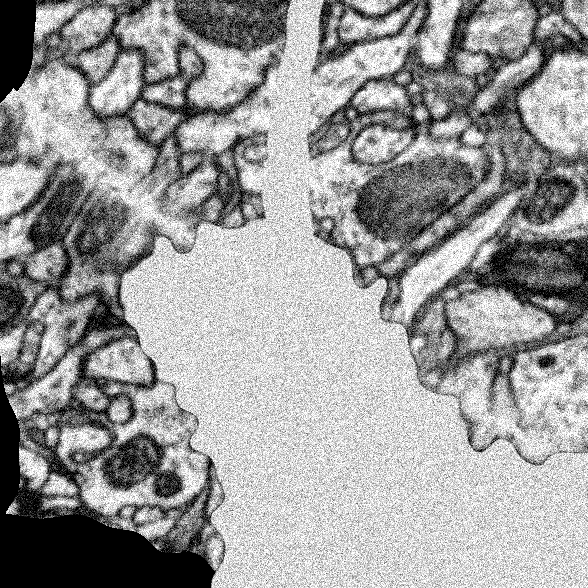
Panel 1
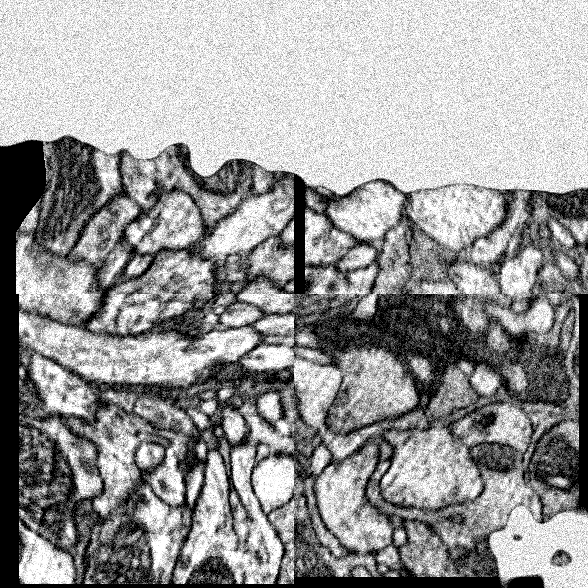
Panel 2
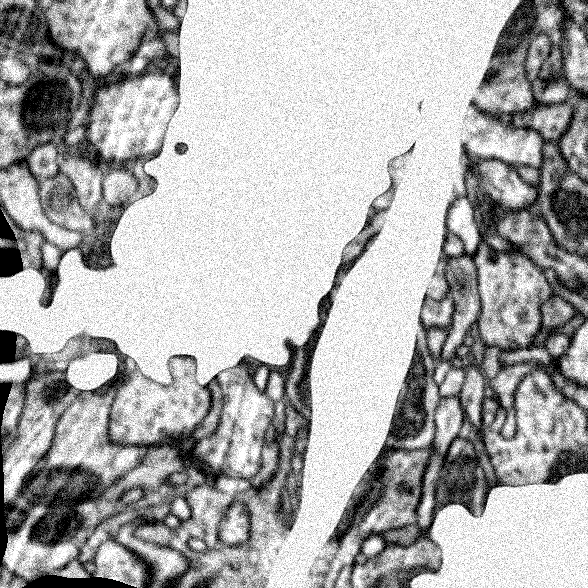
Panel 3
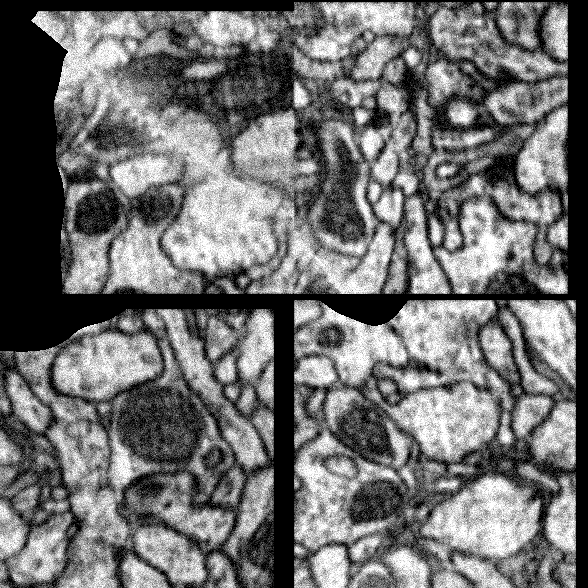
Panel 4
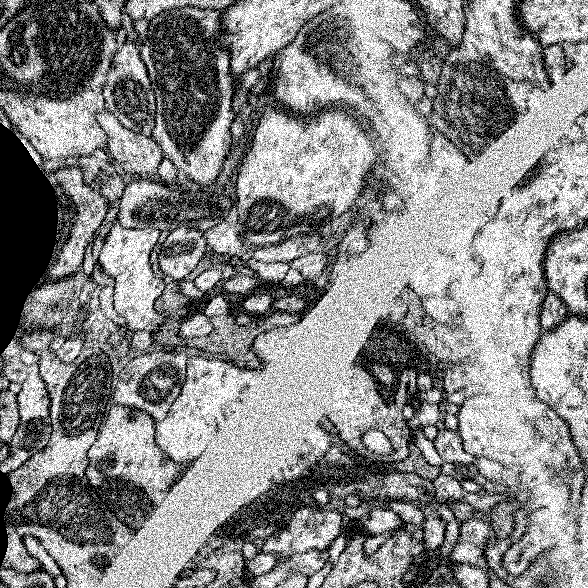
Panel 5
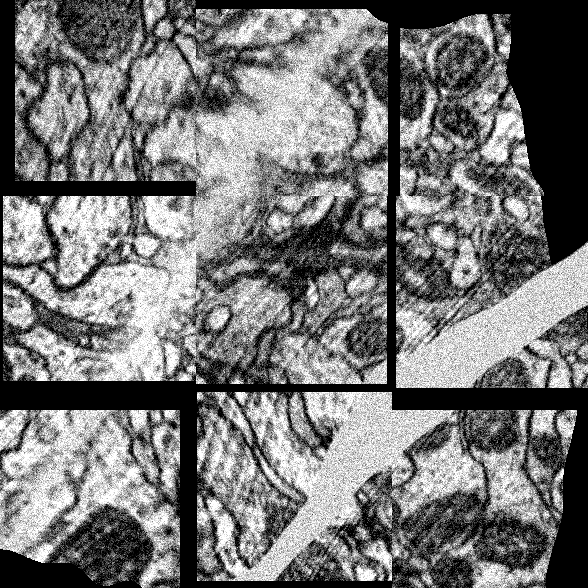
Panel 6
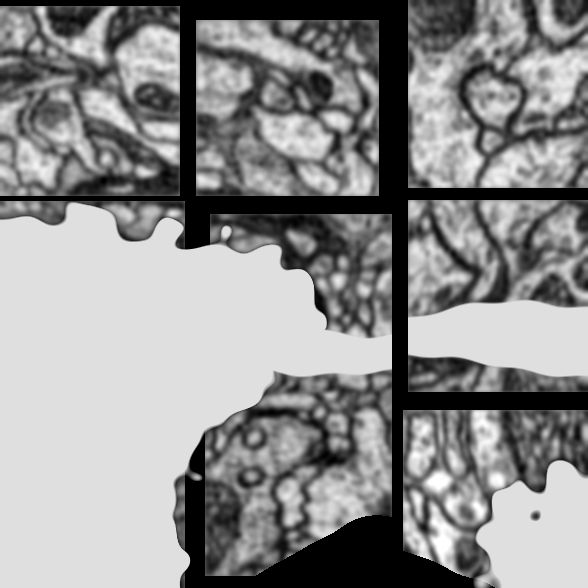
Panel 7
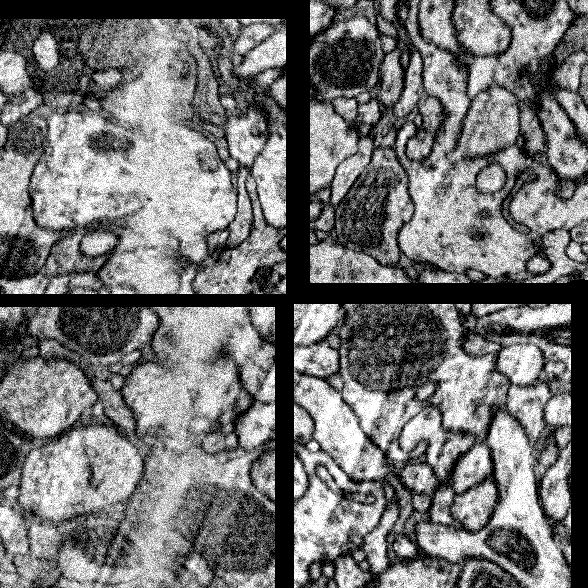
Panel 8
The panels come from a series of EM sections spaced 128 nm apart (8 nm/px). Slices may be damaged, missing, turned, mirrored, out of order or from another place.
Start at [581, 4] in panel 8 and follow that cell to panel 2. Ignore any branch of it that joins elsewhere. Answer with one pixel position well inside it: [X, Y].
[169, 293]

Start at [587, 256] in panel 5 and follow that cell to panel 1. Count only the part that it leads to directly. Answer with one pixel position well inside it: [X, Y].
[320, 94]

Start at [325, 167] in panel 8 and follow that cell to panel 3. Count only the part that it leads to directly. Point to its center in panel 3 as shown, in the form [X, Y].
[402, 414]

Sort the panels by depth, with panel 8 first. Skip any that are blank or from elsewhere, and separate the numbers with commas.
8, 1, 3, 4, 2, 6, 7, 5

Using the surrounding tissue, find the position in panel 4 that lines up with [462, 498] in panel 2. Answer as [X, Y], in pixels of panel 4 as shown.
[194, 257]

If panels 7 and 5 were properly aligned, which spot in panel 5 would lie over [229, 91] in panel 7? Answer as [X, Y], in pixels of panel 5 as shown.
[326, 172]

